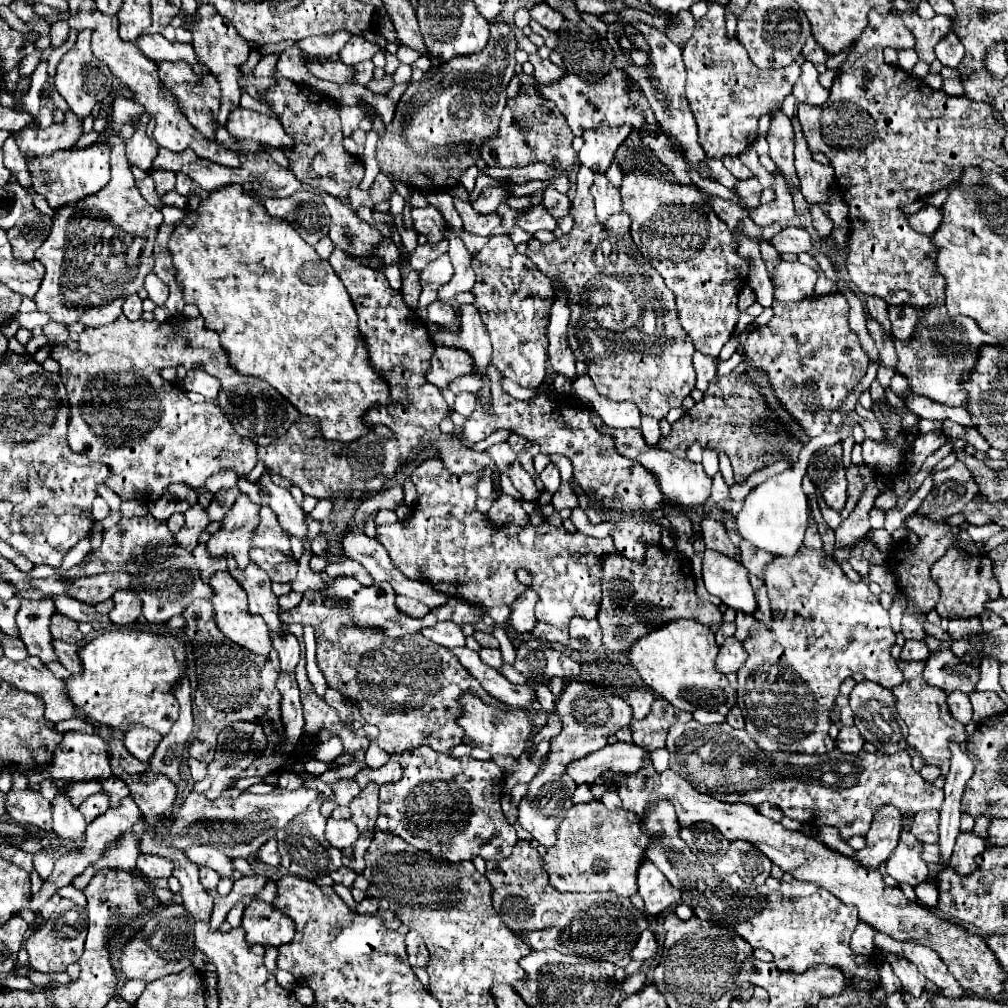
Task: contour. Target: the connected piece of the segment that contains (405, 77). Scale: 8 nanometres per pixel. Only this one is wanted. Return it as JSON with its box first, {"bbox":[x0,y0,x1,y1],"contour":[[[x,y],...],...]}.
{"bbox":[393,64,412,84],"contour":[[[400,64],[396,72],[393,74],[395,84],[412,81],[412,67],[410,65]]]}

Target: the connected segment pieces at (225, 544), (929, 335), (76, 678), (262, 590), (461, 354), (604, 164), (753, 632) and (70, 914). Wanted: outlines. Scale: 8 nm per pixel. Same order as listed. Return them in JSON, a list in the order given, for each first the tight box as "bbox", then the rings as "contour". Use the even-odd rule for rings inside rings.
[{"bbox":[206,495,258,569],"contour":[[[240,495],[232,509],[224,515],[222,527],[206,543],[212,559],[224,559],[224,555],[234,555],[238,569],[248,565],[248,551],[252,547],[252,533],[258,527],[258,505],[254,505],[248,495]]]},{"bbox":[892,315,1004,409],"contour":[[[964,315],[948,319],[946,323],[936,323],[932,327],[924,319],[920,319],[908,343],[900,341],[898,337],[892,337],[892,341],[898,353],[896,371],[910,381],[912,393],[926,395],[928,399],[948,407],[964,409],[968,407],[968,391],[962,387],[962,383],[974,373],[982,347],[1004,343],[1004,339],[996,339],[984,333],[974,319]]]},{"bbox":[64,629,186,735],"contour":[[[114,629],[86,643],[78,651],[78,657],[82,663],[82,671],[70,675],[64,683],[66,683],[68,699],[74,703],[76,713],[84,721],[98,721],[112,727],[128,727],[142,723],[162,735],[170,733],[174,721],[178,719],[178,701],[170,695],[170,691],[178,683],[178,677],[184,675],[184,663],[186,663],[184,645],[176,637],[154,635],[132,629]]]},{"bbox":[228,557,284,637],"contour":[[[228,557],[228,571],[248,595],[248,613],[260,615],[266,621],[268,629],[282,637],[284,629],[278,619],[280,605],[278,597],[270,589],[270,577],[266,577],[266,573],[262,573],[262,569],[258,569],[256,565],[248,565],[244,571],[238,571],[232,557]]]},{"bbox":[426,345,472,389],"contour":[[[438,345],[430,359],[430,369],[426,371],[426,379],[438,389],[446,389],[450,381],[454,381],[456,377],[470,373],[472,373],[472,357],[468,351]]]},{"bbox":[578,125,632,173],"contour":[[[598,125],[596,129],[588,129],[582,135],[584,147],[578,153],[580,163],[588,165],[594,173],[604,173],[614,159],[614,151],[624,143],[630,131],[632,131],[630,125],[624,127]]]},{"bbox":[738,521,902,755],"contour":[[[814,521],[810,533],[802,545],[802,553],[794,561],[772,561],[766,567],[764,583],[768,587],[770,607],[774,623],[770,629],[764,625],[754,625],[750,629],[750,639],[744,641],[748,651],[746,663],[738,669],[738,707],[742,711],[752,711],[746,717],[746,733],[756,741],[756,745],[766,753],[810,753],[824,755],[834,749],[834,741],[828,735],[830,713],[838,697],[840,681],[862,673],[888,689],[900,685],[902,673],[896,659],[890,655],[890,647],[896,643],[896,633],[890,627],[888,611],[880,605],[880,599],[870,593],[864,581],[850,581],[836,561],[826,567],[820,565],[822,539],[814,535]],[[746,703],[774,703],[746,707]]]},{"bbox":[24,897,88,973],"contour":[[[62,897],[60,907],[50,915],[46,921],[44,929],[34,933],[30,939],[24,941],[24,949],[28,951],[30,965],[34,971],[40,973],[62,973],[70,963],[76,963],[84,951],[84,941],[86,941],[86,931],[88,931],[88,913],[86,913],[86,901],[84,897],[74,901]]]}]

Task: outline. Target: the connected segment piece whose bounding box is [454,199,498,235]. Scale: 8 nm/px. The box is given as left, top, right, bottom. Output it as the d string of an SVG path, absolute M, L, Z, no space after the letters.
M454 199L454 205L456 205L458 213L462 215L466 231L470 231L474 235L490 235L492 231L498 229L498 215L496 213L480 215L472 209L472 205L468 201L460 201L460 199Z

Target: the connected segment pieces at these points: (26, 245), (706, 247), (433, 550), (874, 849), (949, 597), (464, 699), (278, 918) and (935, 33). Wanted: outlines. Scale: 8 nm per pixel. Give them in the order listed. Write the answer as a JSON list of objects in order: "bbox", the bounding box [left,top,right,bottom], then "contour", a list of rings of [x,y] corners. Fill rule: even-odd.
[{"bbox":[8,209,52,261],"contour":[[[38,209],[32,213],[24,213],[18,219],[18,225],[8,229],[8,239],[12,245],[12,253],[20,261],[32,261],[34,251],[42,241],[46,241],[46,233],[52,229],[52,219]]]},{"bbox":[620,169,746,359],"contour":[[[642,169],[624,175],[620,195],[624,213],[632,219],[630,233],[638,251],[662,275],[666,287],[676,297],[678,321],[682,329],[690,335],[694,347],[700,353],[718,359],[724,343],[730,339],[730,333],[738,321],[738,291],[746,281],[746,261],[742,261],[734,253],[734,237],[730,237],[730,229],[726,229],[726,223],[718,219],[716,213],[704,203],[698,191],[694,191],[692,187],[676,185],[670,179],[654,177],[652,173]]]},{"bbox":[378,457,616,629],"contour":[[[432,457],[422,461],[412,471],[412,481],[416,485],[416,491],[420,495],[420,501],[412,505],[410,517],[406,521],[398,521],[392,525],[380,525],[378,527],[378,543],[384,545],[388,551],[394,567],[402,571],[408,579],[420,581],[426,585],[432,585],[436,591],[458,597],[466,603],[482,605],[482,607],[498,607],[498,605],[510,605],[522,591],[534,589],[538,593],[536,603],[536,619],[542,623],[548,623],[558,629],[568,629],[572,617],[584,617],[594,619],[600,609],[600,555],[604,553],[616,553],[614,543],[610,537],[596,539],[588,537],[584,533],[568,533],[564,527],[554,527],[548,521],[542,525],[502,525],[496,527],[482,511],[476,507],[478,499],[478,481],[482,477],[482,471],[476,473],[464,473],[456,475],[450,473],[442,459]],[[518,569],[526,569],[532,575],[530,585],[522,585],[516,577]]]},{"bbox":[854,805,902,869],"contour":[[[884,805],[870,825],[866,835],[866,847],[854,853],[854,861],[866,869],[878,869],[892,855],[898,845],[898,835],[902,829],[902,813],[892,809],[892,805]]]},{"bbox":[932,549,1000,617],"contour":[[[948,549],[944,557],[940,557],[934,563],[932,569],[934,581],[940,585],[940,601],[936,605],[936,611],[942,617],[974,617],[984,611],[984,603],[990,599],[1000,597],[998,581],[994,577],[994,563],[990,557],[974,557],[964,553],[962,549]]]},{"bbox":[458,693,536,757],"contour":[[[462,693],[458,699],[458,705],[464,709],[462,715],[458,717],[458,725],[464,729],[462,743],[470,747],[480,747],[492,755],[510,755],[510,757],[520,757],[528,737],[534,733],[536,725],[528,719],[528,715],[520,709],[494,709],[492,705],[484,703],[476,693]]]},{"bbox":[242,903,294,947],"contour":[[[250,903],[242,915],[242,929],[250,945],[280,947],[294,937],[294,921],[284,913],[274,913],[270,903]]]},{"bbox":[902,11,952,63],"contour":[[[902,11],[902,21],[910,29],[910,33],[916,37],[914,51],[918,53],[920,61],[932,63],[936,59],[934,45],[952,29],[952,21],[944,15],[936,15],[934,19],[926,21],[916,11]]]}]

